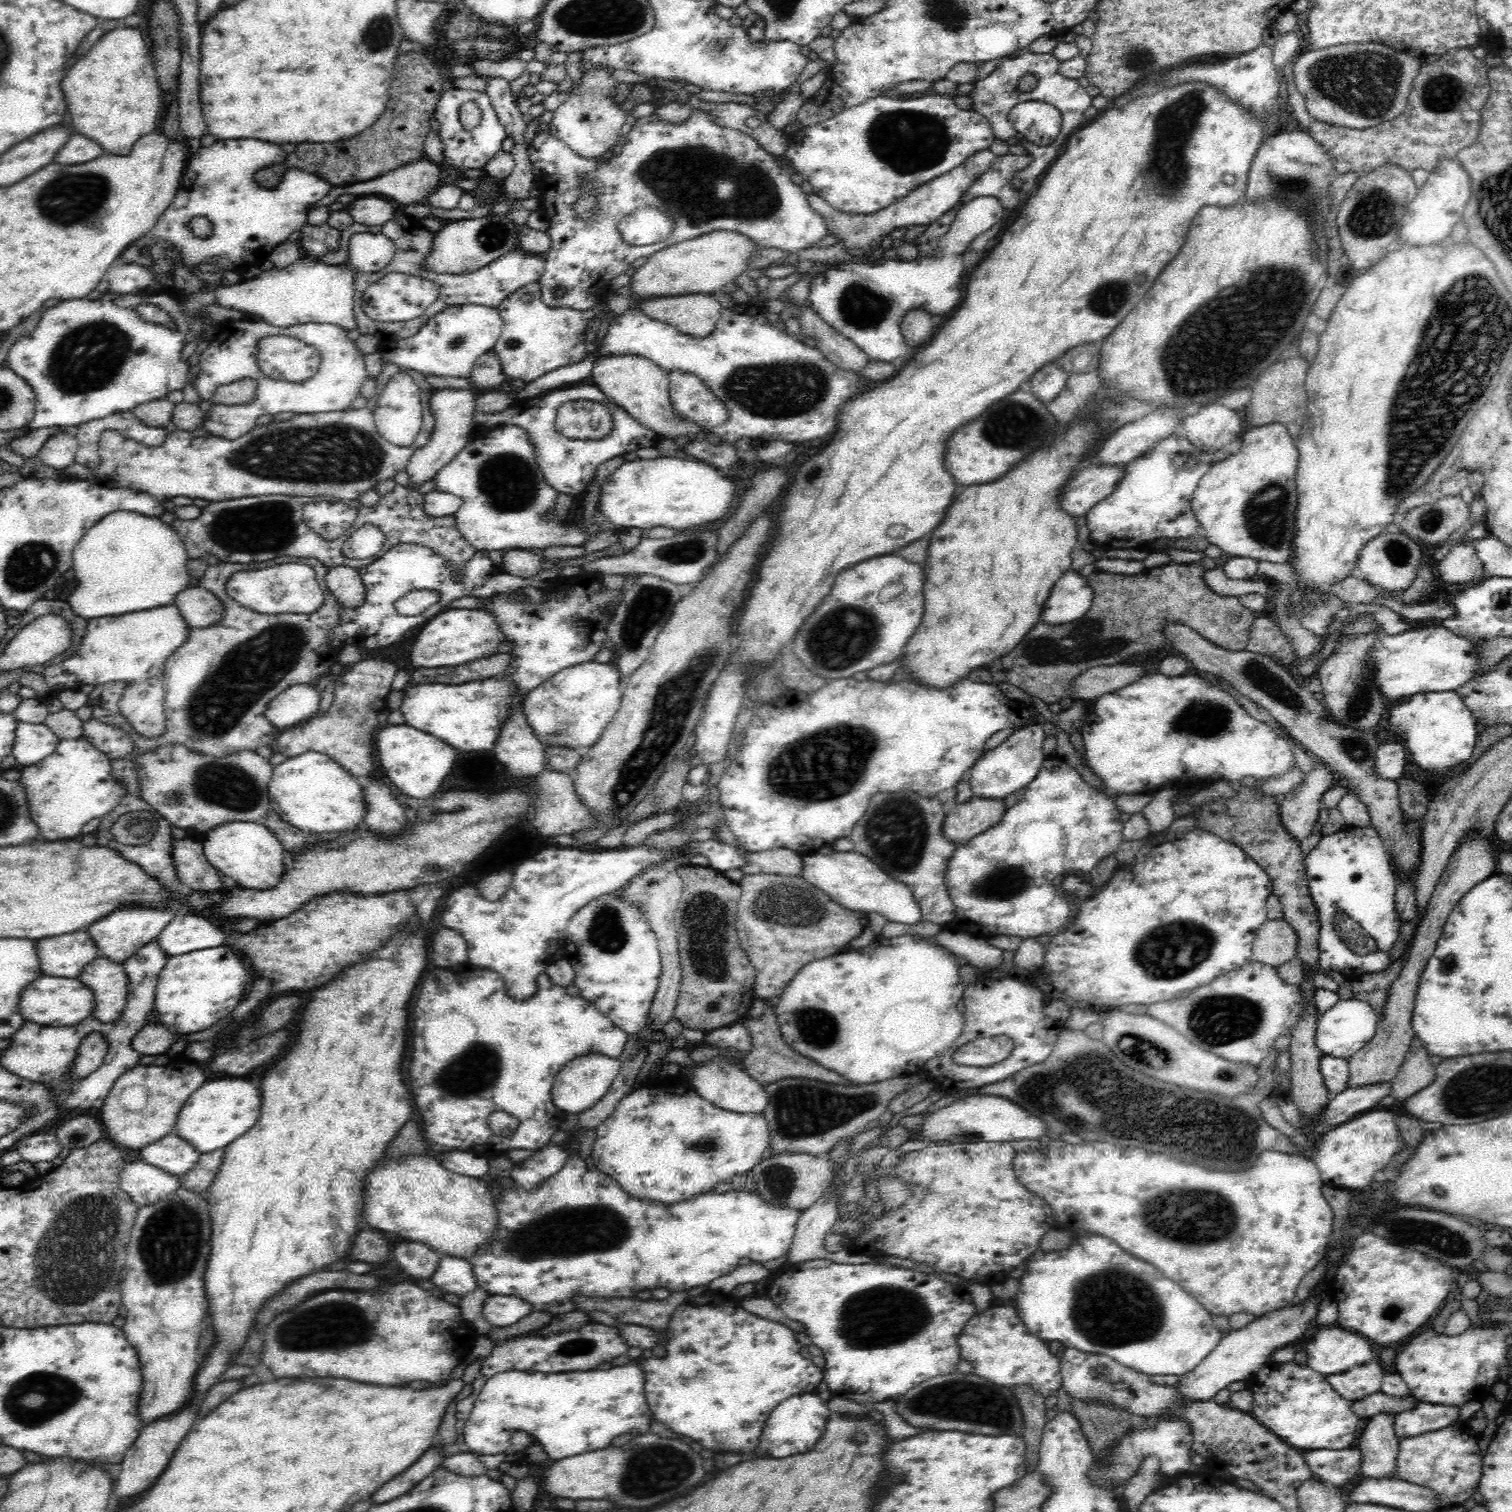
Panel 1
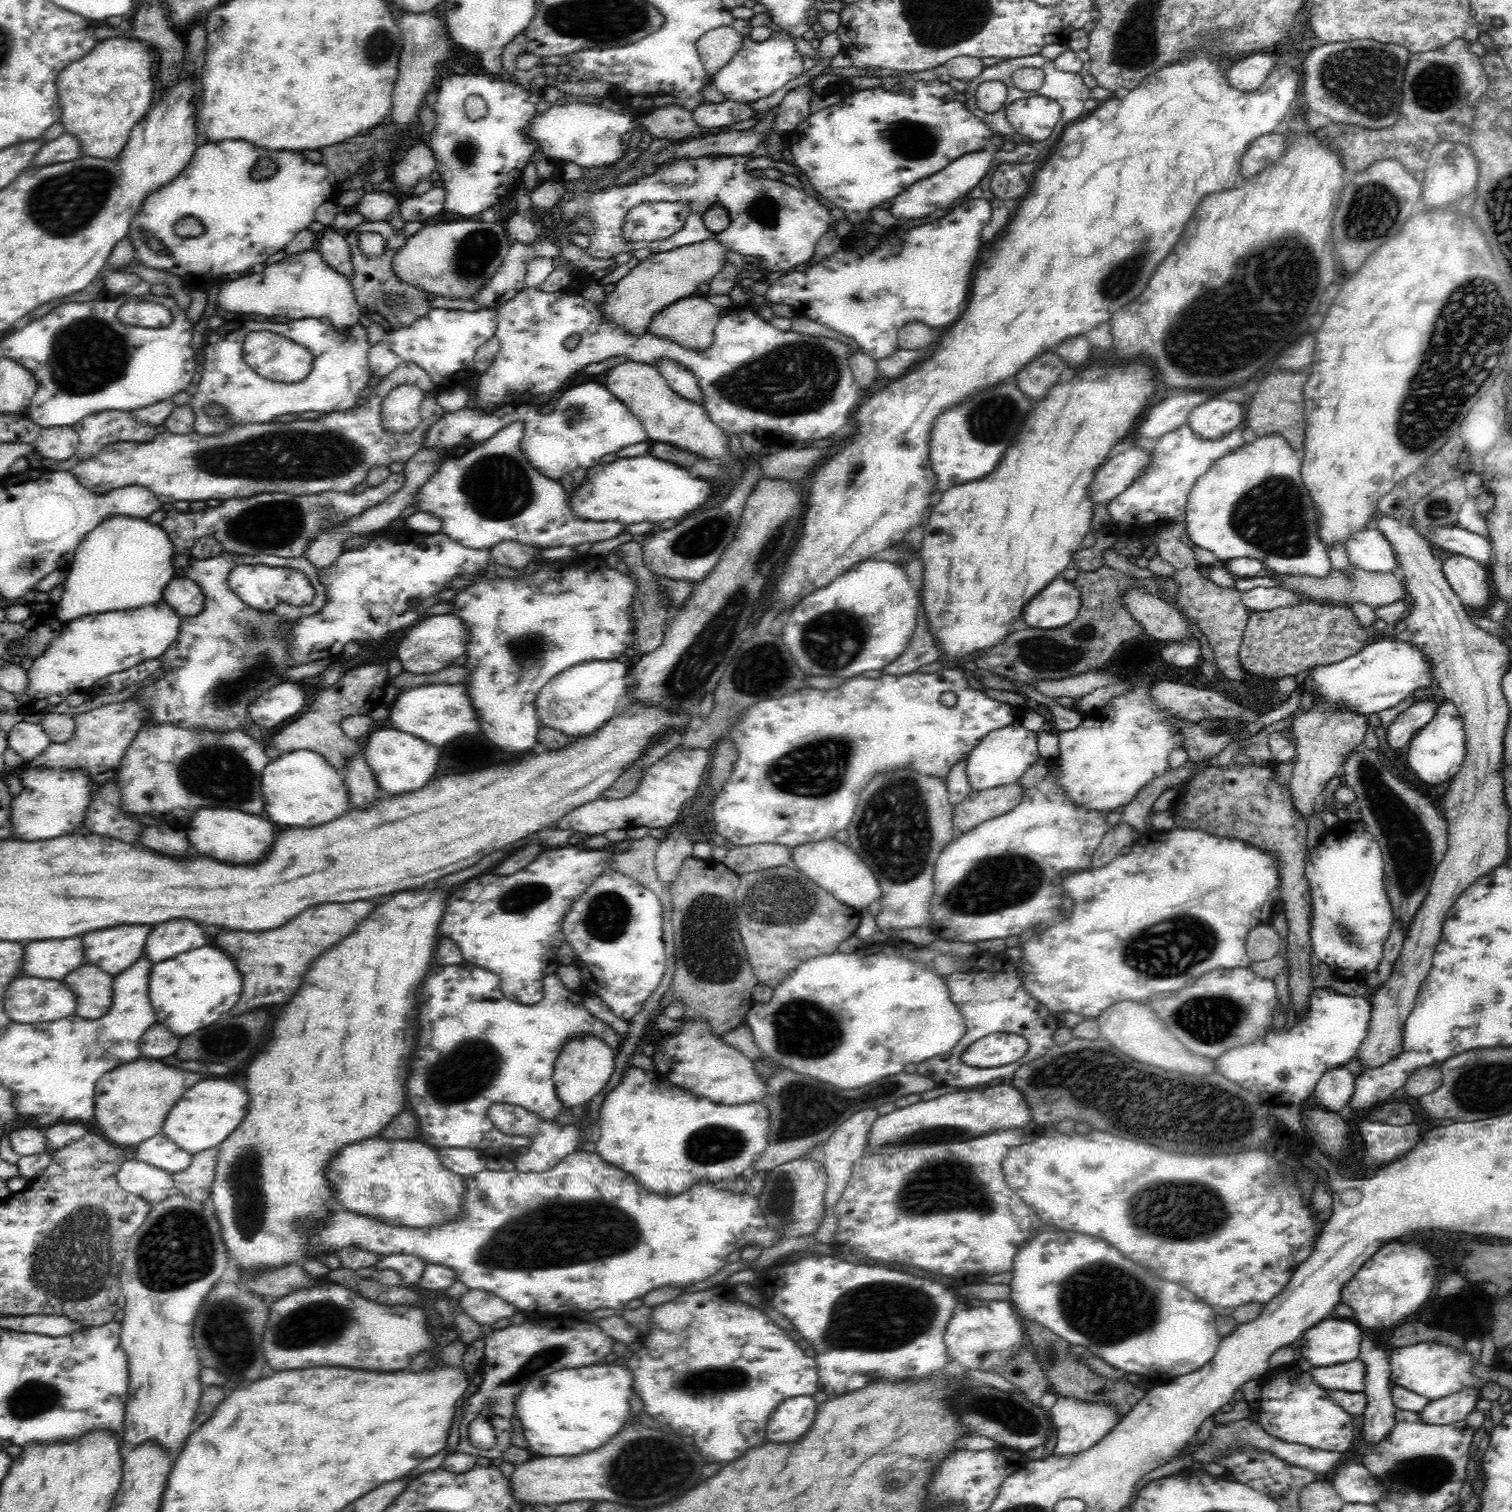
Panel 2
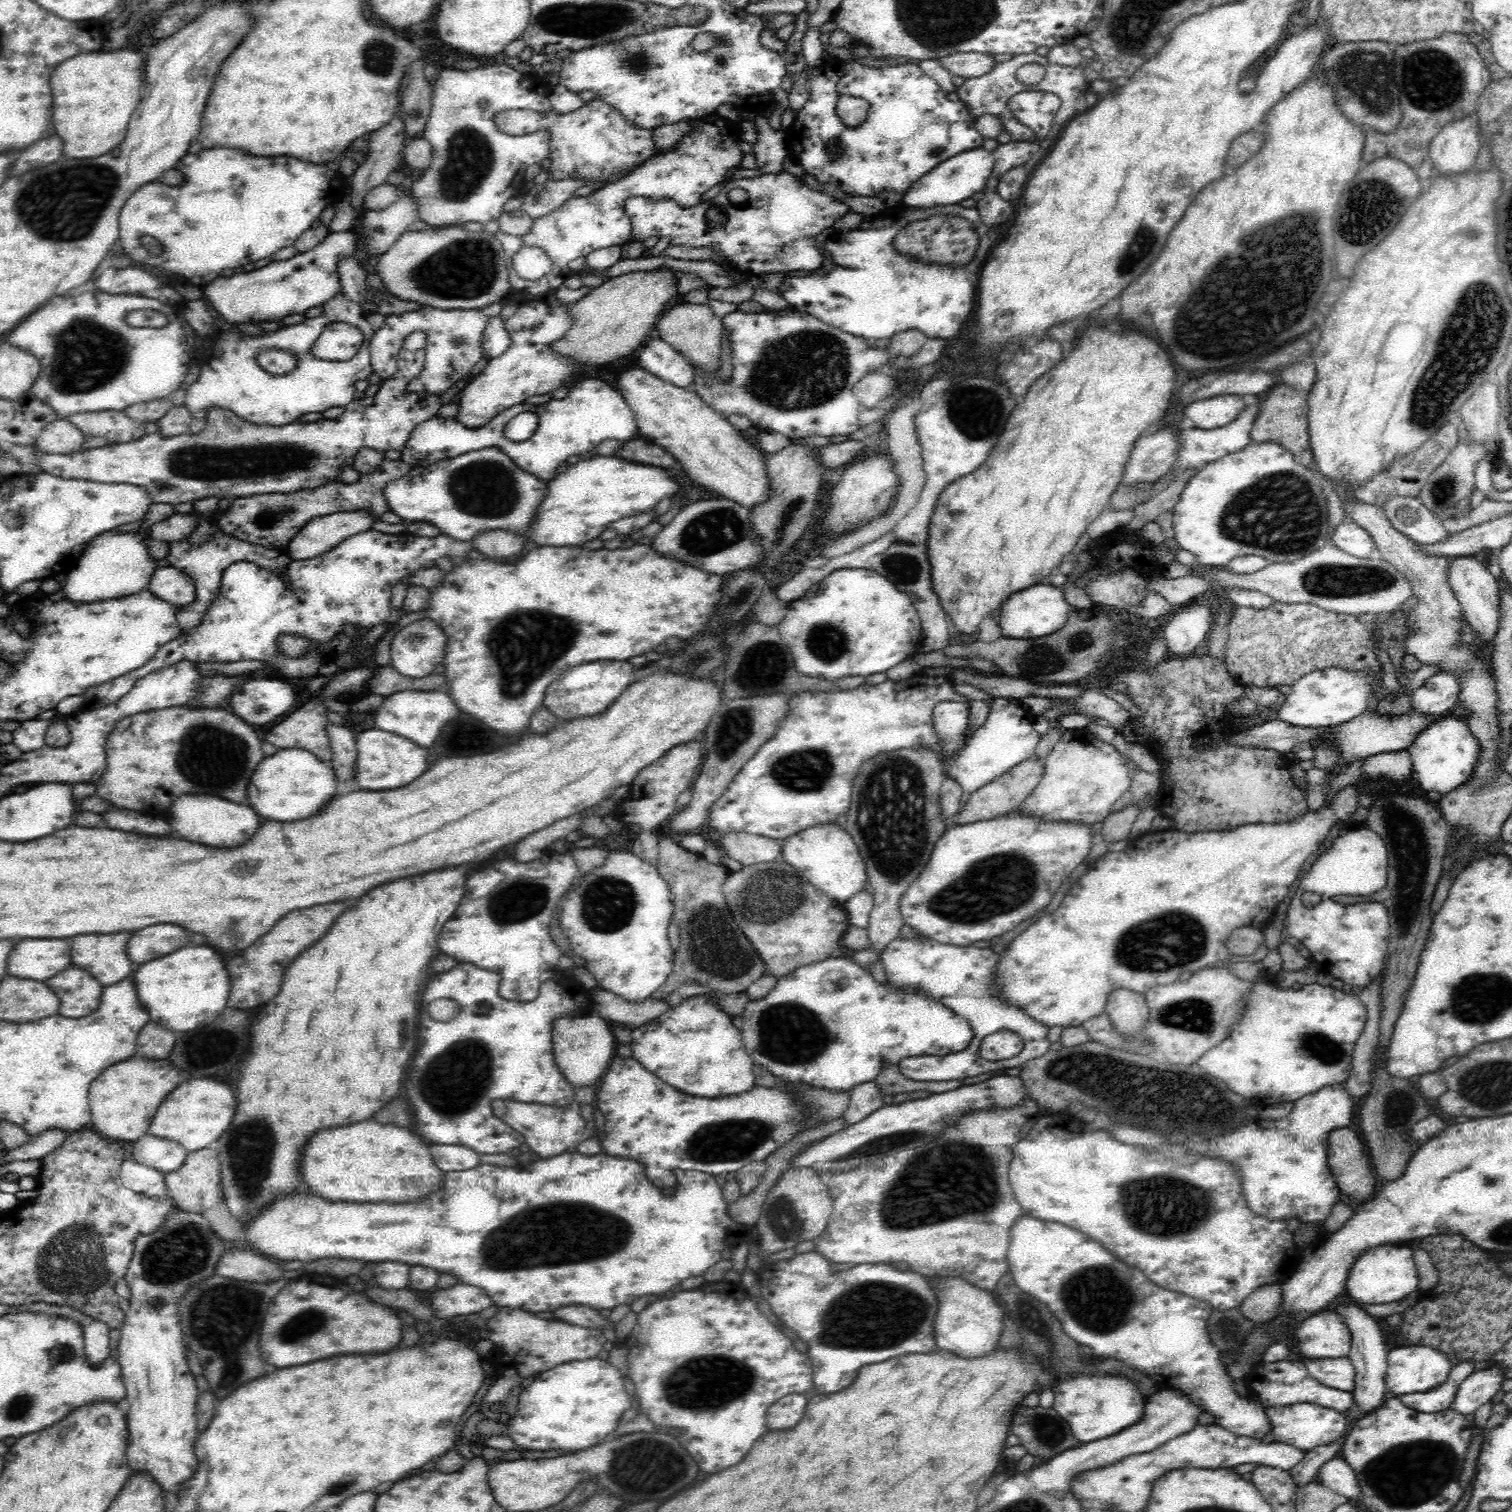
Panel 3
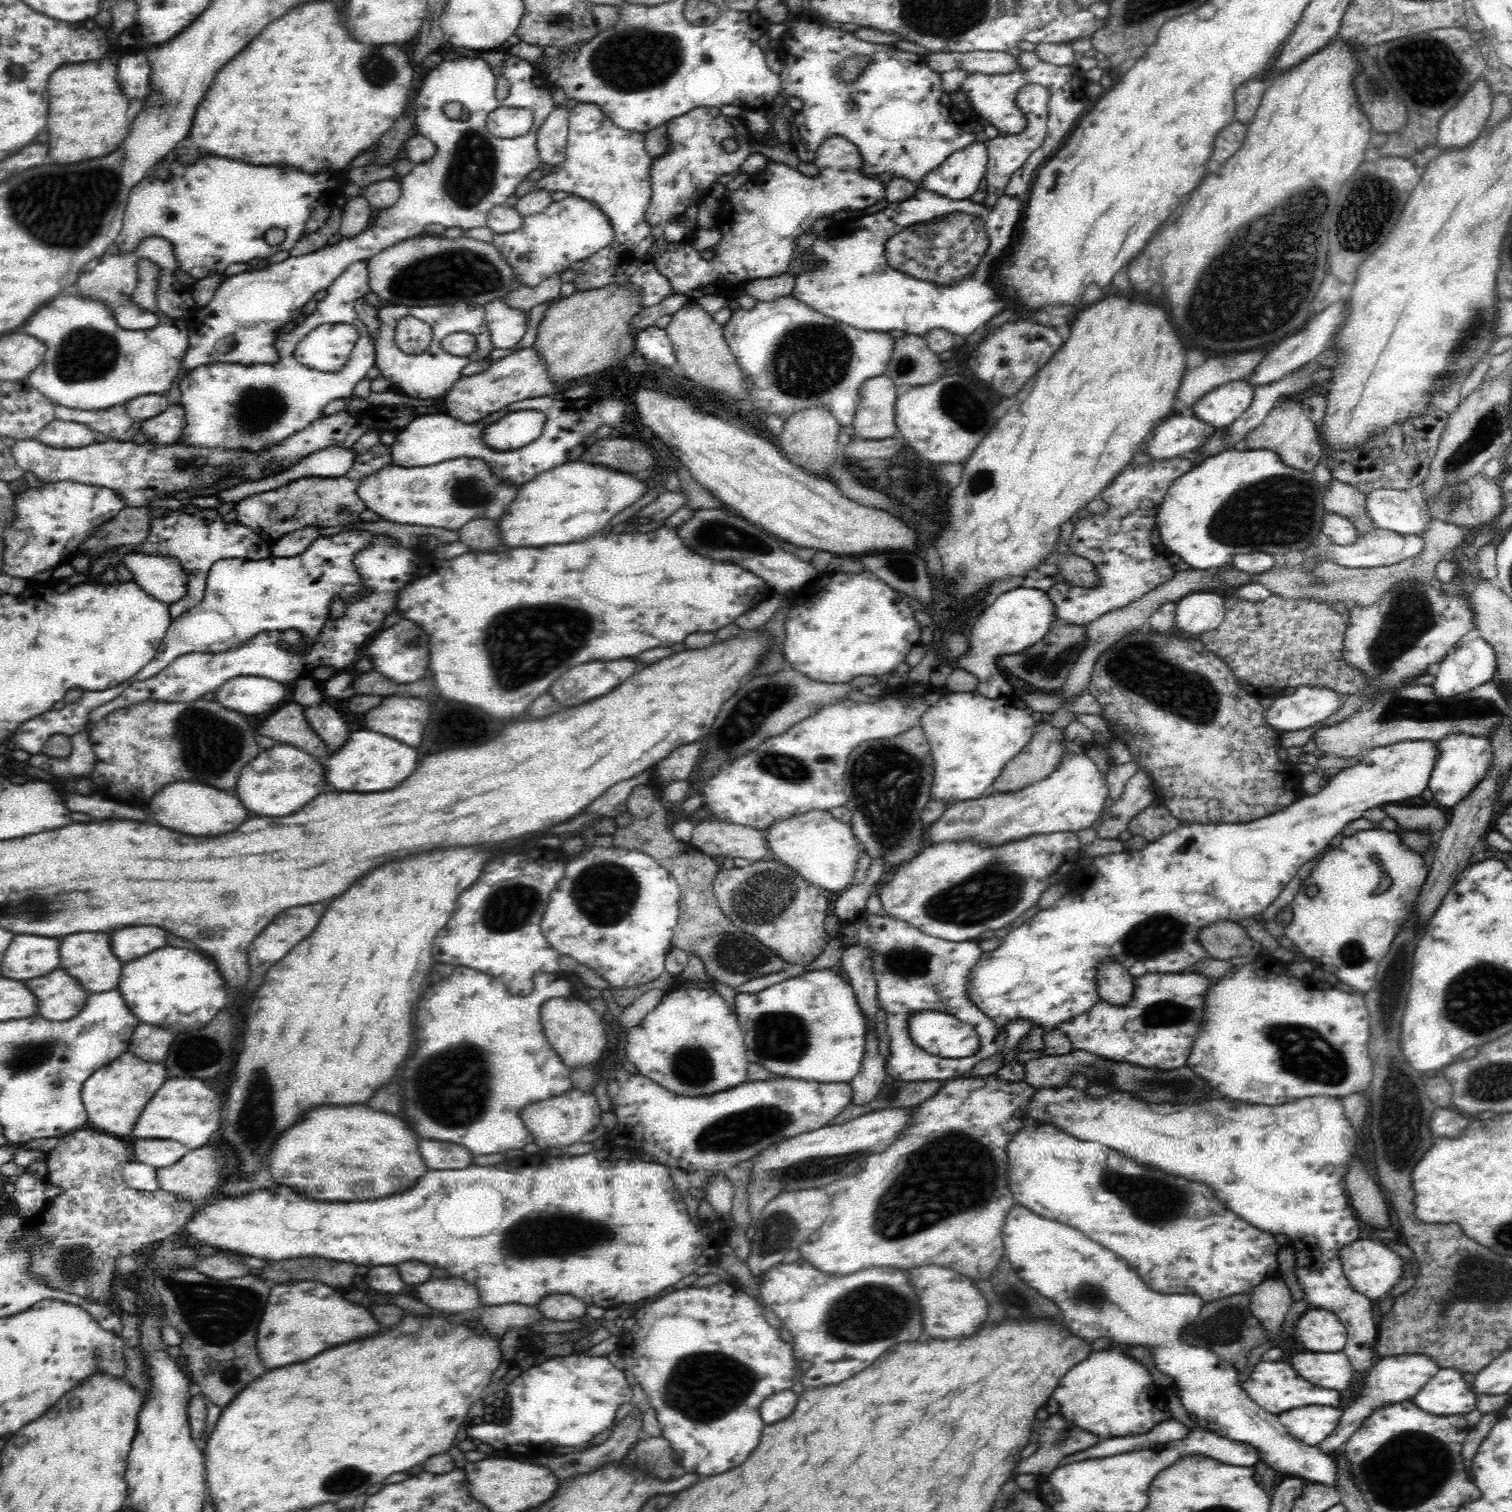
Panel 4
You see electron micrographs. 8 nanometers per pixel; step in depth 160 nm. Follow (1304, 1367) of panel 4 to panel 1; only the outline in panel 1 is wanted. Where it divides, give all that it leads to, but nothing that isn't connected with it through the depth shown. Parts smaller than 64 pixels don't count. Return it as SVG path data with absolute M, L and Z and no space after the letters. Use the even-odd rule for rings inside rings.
M1372 1362L1346 1373L1327 1376L1326 1379L1346 1399L1353 1403L1381 1390L1384 1370Z

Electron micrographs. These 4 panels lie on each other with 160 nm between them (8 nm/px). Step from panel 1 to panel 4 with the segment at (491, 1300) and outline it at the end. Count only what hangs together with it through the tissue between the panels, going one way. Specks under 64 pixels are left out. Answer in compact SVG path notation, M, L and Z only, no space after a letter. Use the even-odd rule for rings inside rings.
M432 1278L416 1288L416 1296L430 1308L450 1314L474 1310L480 1306L478 1290L458 1278L446 1278L446 1280Z

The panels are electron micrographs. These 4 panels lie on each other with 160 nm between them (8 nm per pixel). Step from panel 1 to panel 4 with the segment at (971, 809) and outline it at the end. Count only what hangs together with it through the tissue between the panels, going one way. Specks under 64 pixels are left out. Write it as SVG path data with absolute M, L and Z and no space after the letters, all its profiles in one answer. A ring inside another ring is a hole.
M1048 722L1043 723L1040 726L1036 725L1034 736L1030 742L1006 764L1002 772L992 781L992 786L988 786L985 794L1001 795L1018 792L1039 780L1044 780L1044 777L1050 776L1050 773L1054 772L1064 748L1062 731L1053 728Z

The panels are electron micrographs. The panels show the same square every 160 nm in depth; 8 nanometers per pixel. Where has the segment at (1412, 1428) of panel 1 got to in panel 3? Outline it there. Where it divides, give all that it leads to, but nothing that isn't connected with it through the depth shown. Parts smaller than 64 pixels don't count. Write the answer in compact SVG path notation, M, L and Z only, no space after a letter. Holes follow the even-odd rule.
M1487 1367L1475 1370L1458 1384L1451 1410L1464 1417L1468 1414L1474 1414L1482 1404L1490 1402L1504 1379L1504 1371L1500 1371L1500 1369Z

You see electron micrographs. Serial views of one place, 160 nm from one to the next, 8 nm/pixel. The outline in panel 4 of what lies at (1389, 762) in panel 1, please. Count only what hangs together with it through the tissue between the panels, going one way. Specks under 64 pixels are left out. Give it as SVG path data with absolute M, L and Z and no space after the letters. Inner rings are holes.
M1472 629L1463 636L1460 646L1453 648L1441 660L1440 669L1434 675L1434 681L1428 684L1428 687L1432 687L1434 695L1446 699L1457 694L1470 692L1473 688L1492 680L1496 664L1492 647L1484 639L1480 639L1476 629Z

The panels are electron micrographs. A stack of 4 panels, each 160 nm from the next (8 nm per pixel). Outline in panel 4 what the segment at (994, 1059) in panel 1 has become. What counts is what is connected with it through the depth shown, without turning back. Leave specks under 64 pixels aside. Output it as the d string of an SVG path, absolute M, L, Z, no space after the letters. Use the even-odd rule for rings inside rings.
M1406 741L1392 743L1390 746L1373 748L1355 765L1341 769L1339 773L1330 778L1326 786L1318 794L1307 797L1302 796L1295 803L1292 802L1290 806L1272 813L1270 816L1238 824L1181 824L1176 830L1157 838L1155 841L1150 841L1138 850L1126 849L1124 852L1114 852L1114 854L1094 857L1092 864L1084 870L1084 878L1082 878L1082 882L1078 882L1078 888L1074 888L1072 894L1063 896L1062 900L1057 900L1056 908L1051 906L1041 910L1022 923L1019 928L1012 930L1002 940L1000 948L993 950L994 952L984 952L982 954L980 962L976 964L971 979L967 984L970 1001L996 1023L998 1033L1006 1029L1016 1019L1029 1020L1034 1025L1041 1027L1044 1033L1047 1033L1058 1029L1063 1022L1068 1022L1071 1018L1088 1012L1100 1000L1098 992L1096 992L1096 970L1098 970L1100 962L1106 960L1106 958L1112 958L1112 960L1120 962L1121 967L1126 968L1133 980L1146 975L1189 972L1190 968L1195 967L1196 964L1212 960L1210 953L1206 952L1202 948L1202 943L1198 942L1198 932L1204 926L1210 926L1221 920L1228 920L1239 924L1241 920L1252 919L1255 916L1261 915L1280 896L1280 892L1298 874L1298 870L1305 862L1316 859L1326 852L1332 838L1338 832L1341 832L1344 826L1348 826L1356 818L1362 818L1364 812L1369 808L1380 806L1380 804L1388 804L1388 802L1400 802L1400 800L1406 800L1406 798L1412 798L1412 796L1421 794L1422 790L1427 786L1434 760L1436 760L1436 747L1434 747L1434 742L1432 741Z

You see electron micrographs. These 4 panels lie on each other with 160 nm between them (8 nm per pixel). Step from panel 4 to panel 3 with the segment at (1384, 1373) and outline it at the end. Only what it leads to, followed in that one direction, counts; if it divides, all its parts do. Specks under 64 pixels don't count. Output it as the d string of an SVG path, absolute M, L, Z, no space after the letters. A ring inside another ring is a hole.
M1404 1346L1394 1348L1387 1354L1386 1386L1388 1394L1400 1396L1415 1392L1428 1392L1434 1390L1447 1381L1453 1364L1445 1352L1440 1352L1428 1346ZM1342 1436L1338 1442L1334 1444L1328 1444L1328 1446L1320 1446L1314 1448L1304 1455L1304 1458L1295 1466L1292 1467L1289 1472L1296 1481L1298 1488L1304 1487L1307 1483L1311 1482L1314 1476L1318 1475L1319 1468L1329 1460L1336 1458L1341 1449L1343 1449L1343 1443L1346 1436Z

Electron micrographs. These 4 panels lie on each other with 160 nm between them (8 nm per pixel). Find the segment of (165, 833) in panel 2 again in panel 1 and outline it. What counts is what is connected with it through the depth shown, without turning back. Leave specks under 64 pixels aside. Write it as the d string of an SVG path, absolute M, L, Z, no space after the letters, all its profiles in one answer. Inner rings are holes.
M185 838L173 840L173 858L176 860L176 870L180 880L192 890L214 894L228 890L218 876L218 870L212 866L203 853L204 845L201 839Z

